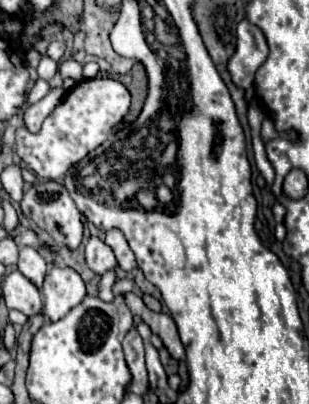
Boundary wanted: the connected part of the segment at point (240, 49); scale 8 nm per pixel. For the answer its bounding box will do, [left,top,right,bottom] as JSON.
[227,20,269,92]

